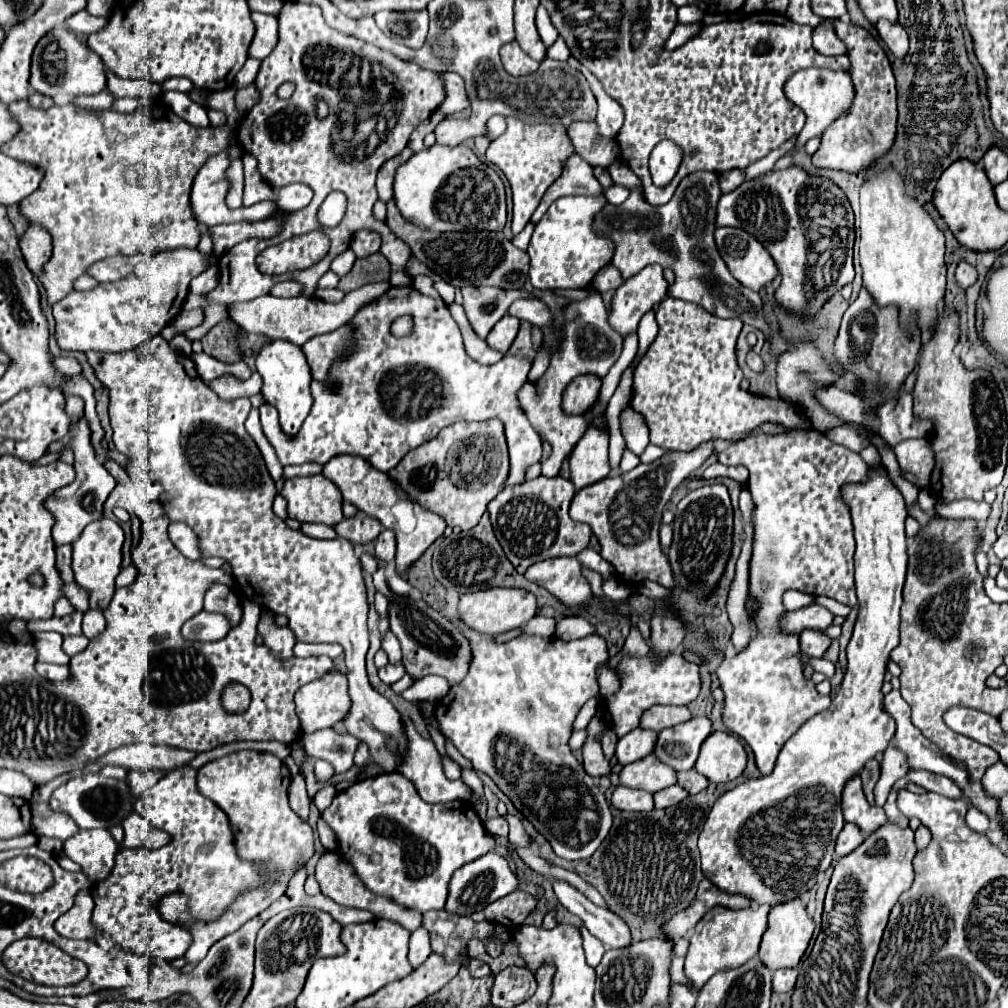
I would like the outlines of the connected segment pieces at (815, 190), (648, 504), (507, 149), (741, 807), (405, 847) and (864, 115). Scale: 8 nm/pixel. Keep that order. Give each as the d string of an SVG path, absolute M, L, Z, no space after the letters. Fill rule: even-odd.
M789 166L785 170L773 170L773 172L767 172L755 180L745 180L739 188L735 188L733 192L729 194L723 194L721 200L719 200L719 206L717 206L717 226L733 226L733 228L743 228L747 230L749 234L753 234L765 248L767 252L773 256L783 280L781 280L781 286L777 288L775 292L775 298L777 302L787 308L787 310L805 310L807 314L817 314L821 310L821 306L827 302L829 296L833 296L837 290L835 284L837 280L849 280L849 278L841 278L841 270L847 268L845 266L845 258L847 258L847 252L851 254L853 258L853 238L855 238L855 226L853 226L853 210L851 210L851 204L845 196L845 192L831 180L827 178L821 178L821 176L811 176L807 174L803 168L799 166ZM825 220L831 220L835 224L835 232L829 230L829 222ZM819 238L837 238L837 242L841 244L835 244L835 248L831 250L831 260L823 266L821 274L817 276L811 276L807 274L809 278L809 290L813 290L813 298L809 298L809 292L805 290L805 266L807 266L807 254L809 254L809 246L813 246L815 240Z
M705 442L691 454L669 452L661 462L639 464L627 474L605 478L579 490L571 502L571 518L587 522L601 544L601 556L615 568L625 584L637 586L643 580L653 580L665 588L675 588L669 560L659 544L659 526L665 504L675 488L695 472L713 454L713 442Z
M507 118L507 130L495 138L487 148L487 160L497 164L507 176L513 190L513 234L519 234L531 220L545 190L560 176L567 158L574 152L567 130L562 124L525 124Z
M885 468L871 470L869 482L861 486L845 486L843 498L851 508L855 526L855 584L859 598L859 616L851 642L847 646L847 672L841 690L833 698L831 706L817 716L809 718L797 734L793 734L783 746L775 770L769 776L745 780L743 784L721 796L699 834L701 868L703 874L721 890L731 894L745 894L757 904L781 904L789 898L797 898L815 886L819 872L825 872L833 860L833 846L845 820L841 814L841 790L853 774L859 774L869 758L885 752L893 734L895 720L883 708L883 676L889 662L889 652L899 644L899 610L903 604L901 590L907 570L907 542L905 542L905 500L901 492L887 480Z
M385 772L375 778L355 782L349 790L339 792L331 806L323 810L321 818L333 828L339 844L339 854L349 860L365 886L375 894L389 896L395 902L415 908L419 912L441 910L447 900L449 880L457 868L477 860L495 846L495 838L487 834L475 808L467 800L453 800L445 804L427 804L403 774Z
M835 20L833 22L837 36L847 44L849 52L849 76L855 86L855 98L851 108L841 114L835 122L821 136L821 146L813 154L813 164L819 168L835 168L857 172L863 166L869 166L875 158L883 156L895 138L897 128L897 92L895 92L895 78L891 72L891 64L887 60L885 50L881 44L861 26L855 26L849 20Z

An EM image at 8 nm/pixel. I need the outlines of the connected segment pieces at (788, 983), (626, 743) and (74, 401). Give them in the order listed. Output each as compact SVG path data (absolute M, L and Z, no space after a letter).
M789 968L789 970L777 970L773 974L773 990L775 992L789 992L795 986L799 968Z
M637 728L633 732L629 732L625 738L621 738L617 742L617 752L615 756L619 758L619 762L625 766L625 764L631 764L631 762L637 762L645 756L649 756L655 748L655 742L657 742L657 732L655 730L645 730L645 728Z
M69 396L69 402L67 402L67 414L73 418L77 418L77 414L83 414L83 398L81 396Z

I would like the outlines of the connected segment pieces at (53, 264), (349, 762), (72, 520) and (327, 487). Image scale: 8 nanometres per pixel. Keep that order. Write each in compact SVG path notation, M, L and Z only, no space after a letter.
M23 98L9 104L9 110L13 110L13 116L21 122L21 134L13 138L13 142L1 146L1 152L45 170L41 186L19 206L27 220L45 226L53 238L51 258L39 274L39 282L43 284L51 306L73 290L73 282L83 276L91 264L103 258L197 248L201 232L189 202L191 184L205 160L227 146L227 130L223 126L197 128L177 118L177 114L163 102L159 104L159 112L137 110L133 114L119 114L103 110L111 114L97 114L95 110L77 108L75 104L39 110Z
M333 728L317 730L305 736L307 754L311 758L331 762L337 774L347 772L353 766L353 754L359 744L361 744L359 738L353 738L349 734L337 734Z
M81 416L79 420L73 422L73 426L69 428L69 448L75 454L75 470L77 470L77 478L75 482L71 482L69 486L57 490L57 494L53 494L53 498L49 498L49 510L53 510L55 514L55 526L53 526L53 540L55 546L63 546L63 544L73 544L83 528L95 520L103 518L103 504L107 500L107 496L111 494L111 490L115 488L115 480L113 476L105 470L105 466L97 460L95 448L91 444L91 430L89 430L89 422L85 416Z
M325 476L289 478L279 492L287 500L287 514L299 522L321 522L335 526L341 518L341 492Z

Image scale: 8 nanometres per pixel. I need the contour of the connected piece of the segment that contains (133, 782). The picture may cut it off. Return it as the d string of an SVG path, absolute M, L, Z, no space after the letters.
M131 770L129 776L127 776L127 782L129 782L133 794L139 796L143 790L152 788L166 774L166 771L160 770L147 770L144 772L141 770Z

